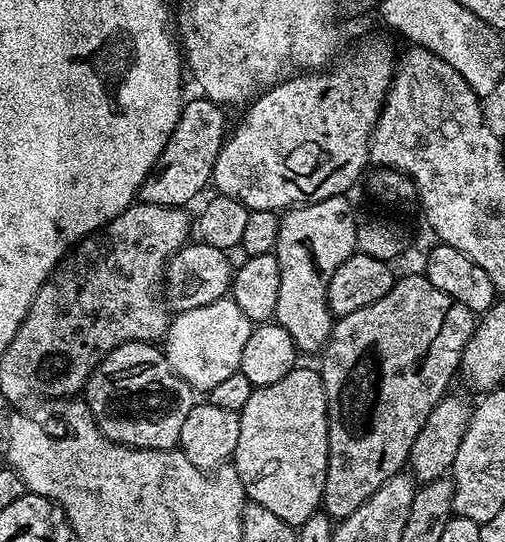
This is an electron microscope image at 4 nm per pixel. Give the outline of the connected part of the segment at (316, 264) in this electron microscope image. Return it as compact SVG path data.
M348 195L326 197L317 203L287 208L280 215L275 256L280 270L280 288L275 322L290 333L297 352L319 352L332 338L334 316L328 309L328 282L334 269L357 254L357 212L352 212Z

